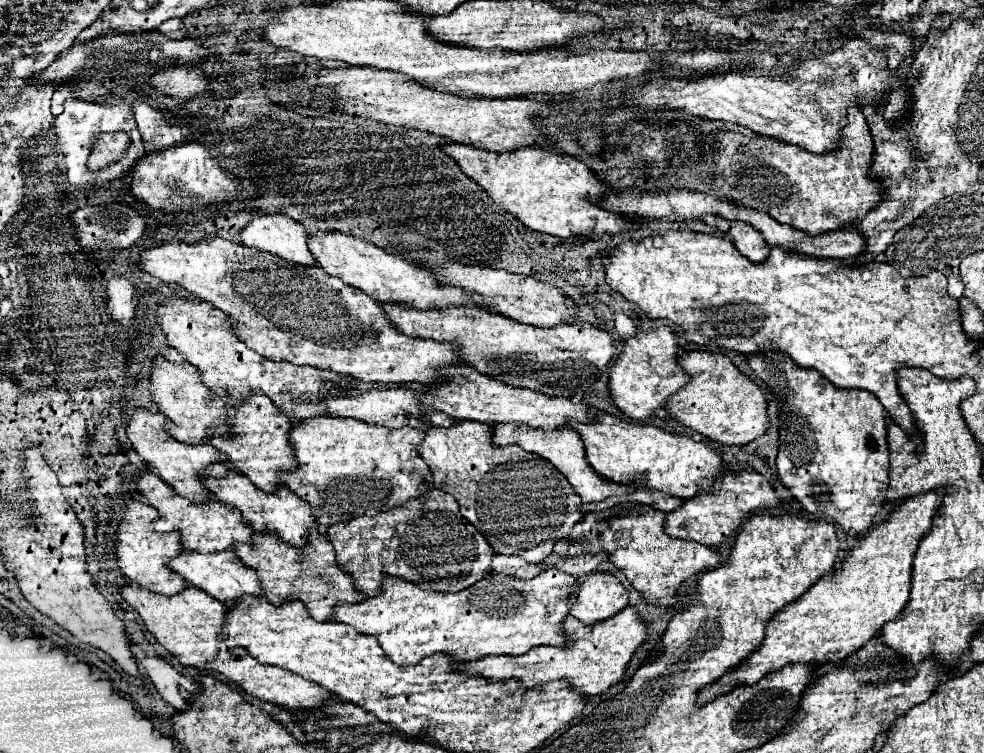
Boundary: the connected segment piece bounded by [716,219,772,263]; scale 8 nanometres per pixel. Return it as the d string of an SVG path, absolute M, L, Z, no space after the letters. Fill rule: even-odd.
M716 219L716 227L722 233L728 233L730 239L734 241L736 249L750 259L752 263L762 263L768 255L770 249L768 243L762 239L760 231L748 227L748 223L740 223L740 221L726 221L726 219Z

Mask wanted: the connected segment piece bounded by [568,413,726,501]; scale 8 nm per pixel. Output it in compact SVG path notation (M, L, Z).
M598 413L596 419L588 423L570 419L568 425L582 437L588 465L600 477L618 485L646 485L648 489L656 489L686 501L692 499L700 489L710 489L714 477L726 471L722 457L706 443L666 433L660 427L632 423L608 413Z

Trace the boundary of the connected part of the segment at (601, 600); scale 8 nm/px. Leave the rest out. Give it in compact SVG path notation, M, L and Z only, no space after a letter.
M610 573L590 575L578 593L570 615L584 625L596 625L628 607L628 593Z

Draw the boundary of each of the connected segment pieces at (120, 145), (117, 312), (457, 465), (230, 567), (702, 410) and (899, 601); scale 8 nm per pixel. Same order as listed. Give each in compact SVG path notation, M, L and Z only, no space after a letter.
M124 133L98 135L94 151L92 151L90 159L88 159L88 167L92 171L96 171L100 167L106 167L106 165L114 163L116 159L120 159L126 153L128 145L130 145L130 139Z
M114 277L108 283L108 307L118 329L134 325L134 307L138 303L136 287L126 277Z
M456 421L452 427L430 429L424 441L418 445L418 455L430 467L434 485L458 501L462 517L482 531L496 553L520 555L528 563L540 563L544 557L550 555L554 543L566 537L568 531L582 519L582 499L574 493L568 479L556 467L552 467L552 463L540 459L538 455L526 453L522 447L516 445L496 447L492 445L490 437L490 425L476 421Z
M232 549L230 551L220 551L220 553L208 553L208 555L196 553L196 551L182 551L176 559L168 559L166 565L176 575L180 575L184 581L200 587L202 591L206 591L208 595L212 595L214 599L218 599L226 607L236 605L236 601L244 593L260 595L260 583L258 583L256 571L244 567L244 563L240 563L240 559L236 557L236 553Z
M690 351L678 357L678 365L684 373L688 371L690 381L666 399L664 409L672 419L722 445L746 445L766 433L768 415L764 393L726 355Z
M930 491L906 499L890 513L886 521L876 525L864 539L858 539L850 555L842 561L842 569L818 579L800 599L782 607L766 625L764 641L748 659L726 675L698 691L698 707L732 691L736 685L754 685L764 675L780 671L790 663L826 665L856 653L866 641L880 635L880 629L896 619L910 595L912 559L922 535L930 531L930 521L938 511L944 491Z

